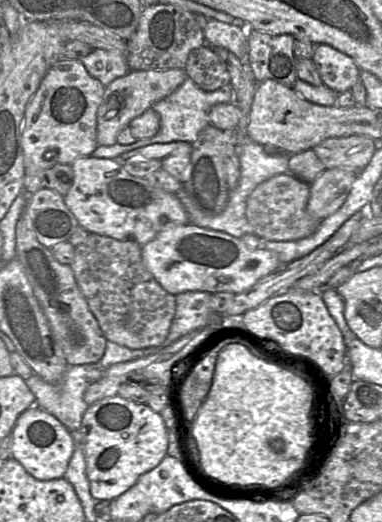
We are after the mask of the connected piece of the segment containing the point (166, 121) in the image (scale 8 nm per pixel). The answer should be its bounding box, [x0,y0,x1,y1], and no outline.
[90,76,234,159]

